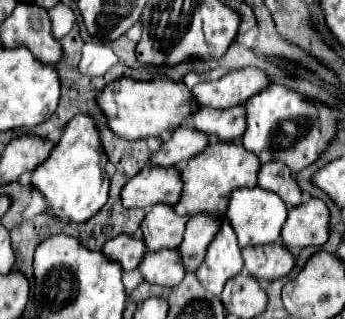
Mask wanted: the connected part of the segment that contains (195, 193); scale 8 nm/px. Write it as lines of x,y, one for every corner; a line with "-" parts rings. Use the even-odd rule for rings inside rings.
211,142
201,154
191,158
189,162
181,164
181,176
183,176
183,194
179,204
175,206
175,212
179,214
197,214
197,212
209,212
215,216
225,214
225,198
235,188
253,188
257,184
257,174
261,170
261,162
257,156
243,148
241,142

